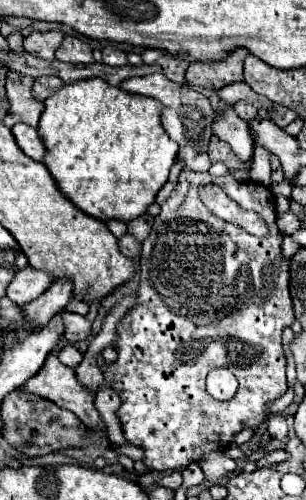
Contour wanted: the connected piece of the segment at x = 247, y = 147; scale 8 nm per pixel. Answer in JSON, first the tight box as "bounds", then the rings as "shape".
{"bounds":[214,109,254,163],"shape":[[[226,109],[224,113],[216,115],[214,121],[214,133],[218,135],[218,139],[226,141],[234,155],[242,161],[242,163],[250,163],[252,159],[252,149],[254,149],[254,141],[250,137],[248,125],[244,119],[240,119],[234,109]]]}

